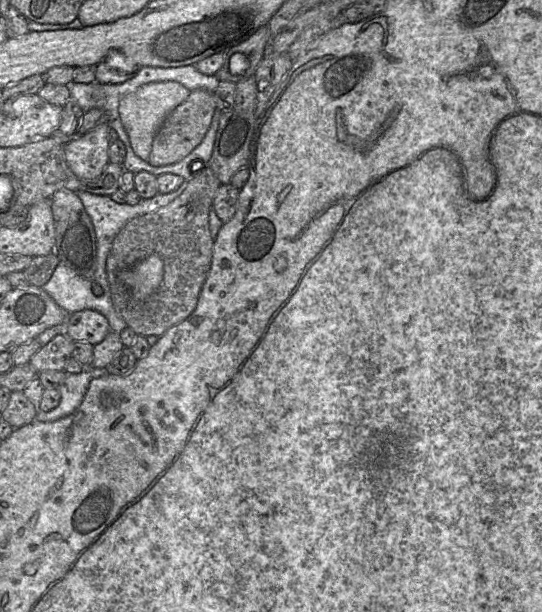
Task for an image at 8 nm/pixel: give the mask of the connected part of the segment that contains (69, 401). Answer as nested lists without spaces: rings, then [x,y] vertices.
[[[87,366],[80,373],[66,373],[63,383],[59,386],[59,404],[47,412],[38,408],[35,420],[54,421],[73,413],[80,406],[90,381],[99,372],[103,371],[95,371]]]

